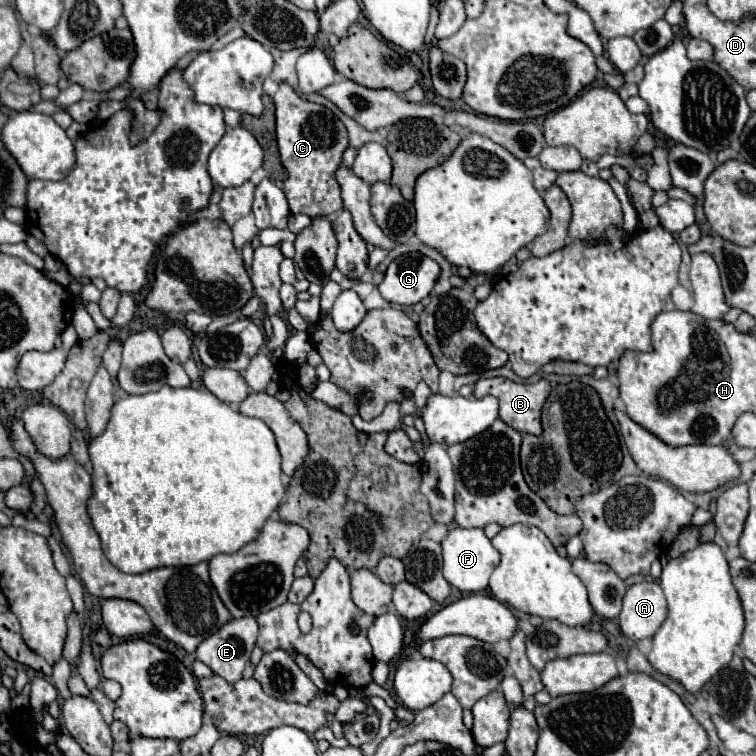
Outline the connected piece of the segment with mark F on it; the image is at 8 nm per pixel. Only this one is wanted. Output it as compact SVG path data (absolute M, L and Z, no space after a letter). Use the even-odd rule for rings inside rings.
M451 528L443 546L443 576L451 586L455 586L461 592L483 592L489 584L491 572L497 568L501 556L499 550L491 544L491 540L485 536L483 528Z

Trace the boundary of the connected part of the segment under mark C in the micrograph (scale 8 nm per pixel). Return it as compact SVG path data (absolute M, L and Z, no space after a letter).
M285 82L279 86L273 102L277 116L279 156L289 174L283 182L289 210L293 214L307 214L311 218L333 216L343 208L335 172L341 166L343 152L349 148L349 134L345 124L329 108L299 98L295 90Z

